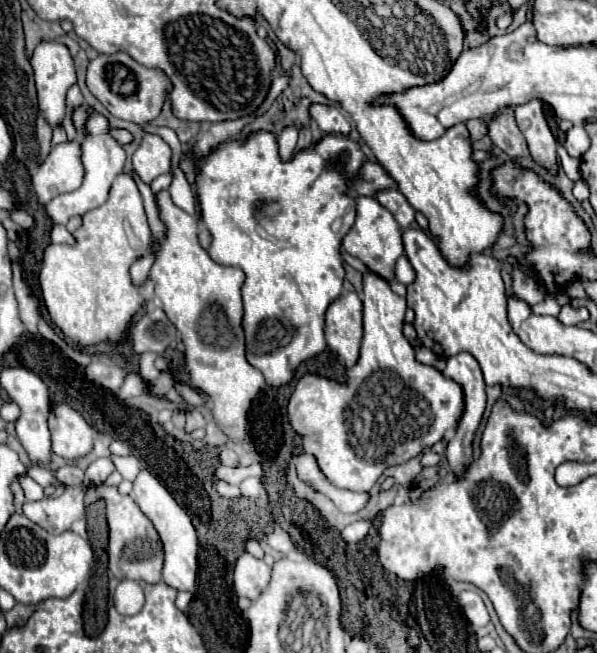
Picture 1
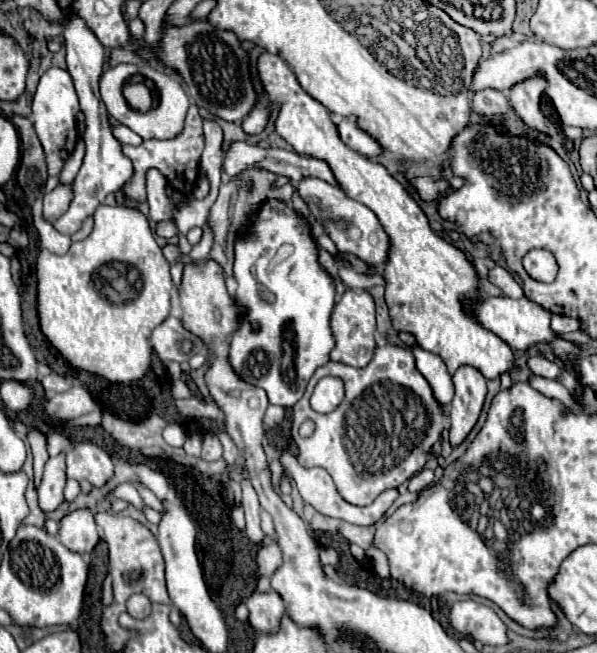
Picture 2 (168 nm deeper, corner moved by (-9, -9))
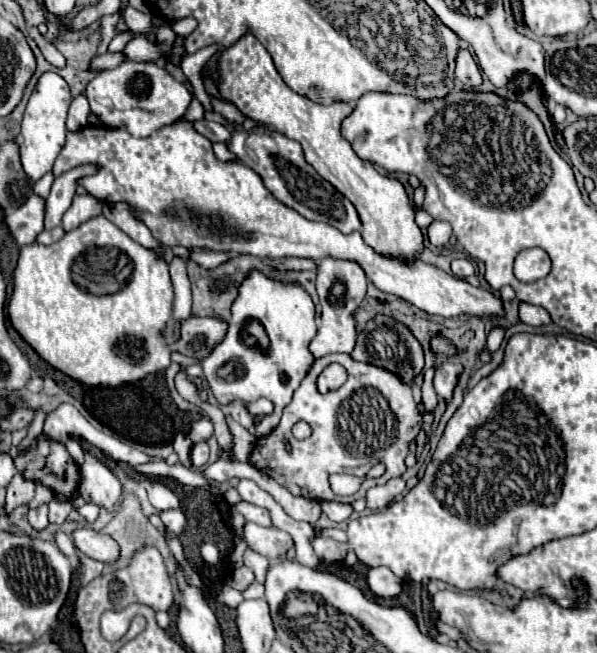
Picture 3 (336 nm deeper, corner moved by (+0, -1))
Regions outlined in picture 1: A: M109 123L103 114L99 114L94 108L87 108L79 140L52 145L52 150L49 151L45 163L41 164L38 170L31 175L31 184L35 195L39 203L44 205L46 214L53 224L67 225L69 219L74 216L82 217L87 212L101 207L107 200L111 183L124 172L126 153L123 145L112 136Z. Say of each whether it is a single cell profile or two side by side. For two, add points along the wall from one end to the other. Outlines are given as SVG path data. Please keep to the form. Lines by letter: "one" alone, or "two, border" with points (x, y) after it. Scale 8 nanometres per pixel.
A: two, border (79, 140), (80, 161), (83, 169), (81, 183), (73, 191), (60, 193), (44, 205)

